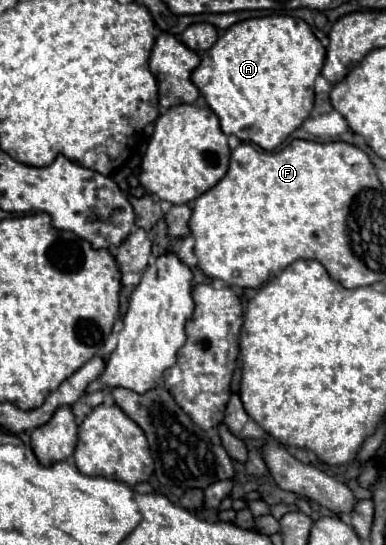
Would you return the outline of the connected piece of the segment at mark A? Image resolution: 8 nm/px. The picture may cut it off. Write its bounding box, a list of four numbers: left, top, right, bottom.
[191,16,325,150]

